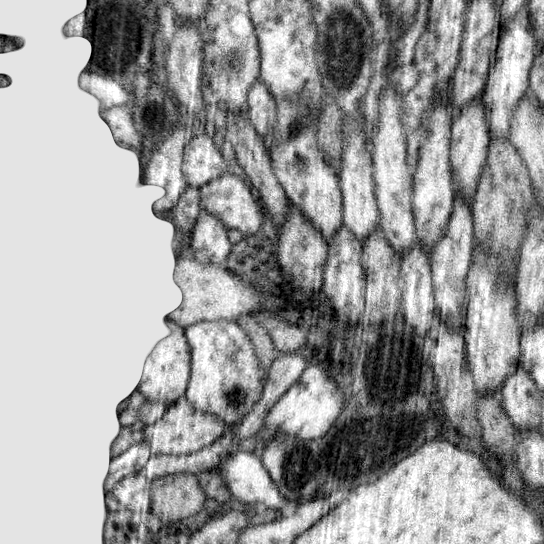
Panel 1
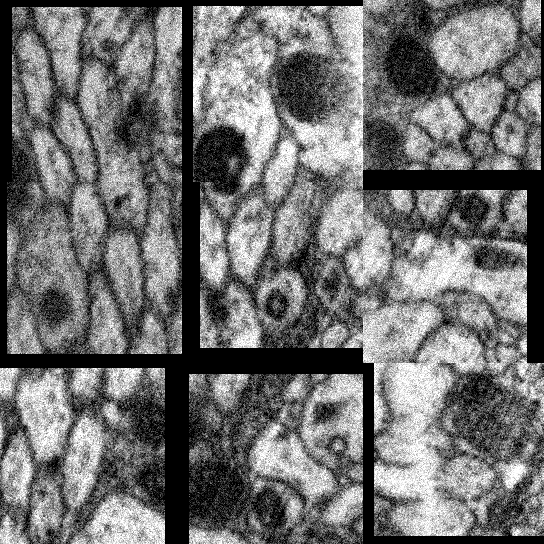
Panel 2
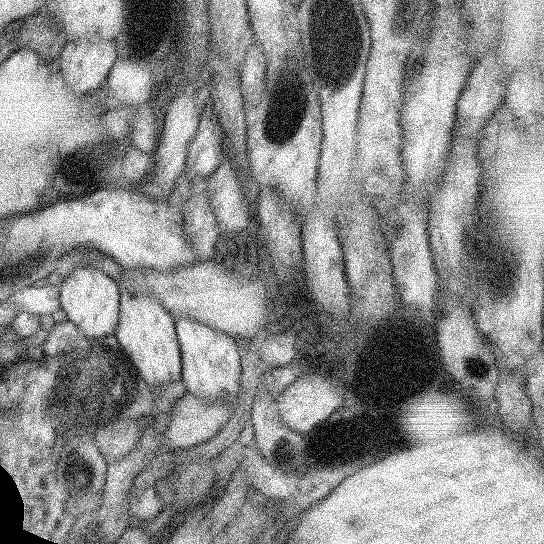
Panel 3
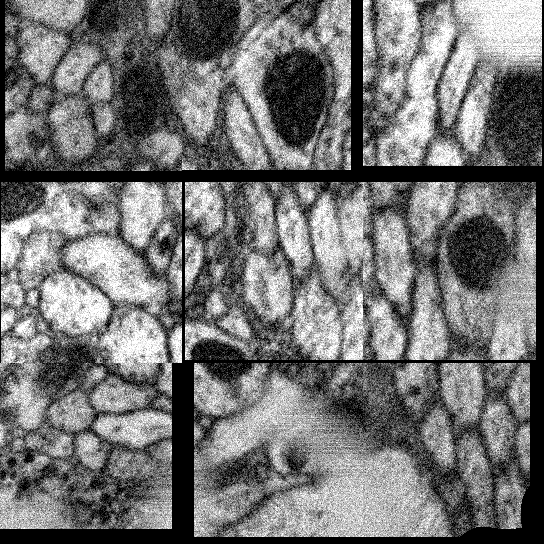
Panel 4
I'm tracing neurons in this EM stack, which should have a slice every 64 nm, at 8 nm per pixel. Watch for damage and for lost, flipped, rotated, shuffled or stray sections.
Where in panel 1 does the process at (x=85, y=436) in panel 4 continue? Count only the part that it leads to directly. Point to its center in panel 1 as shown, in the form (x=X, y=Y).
(x=133, y=495)

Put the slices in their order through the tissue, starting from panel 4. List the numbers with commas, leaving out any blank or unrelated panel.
4, 2, 1, 3

